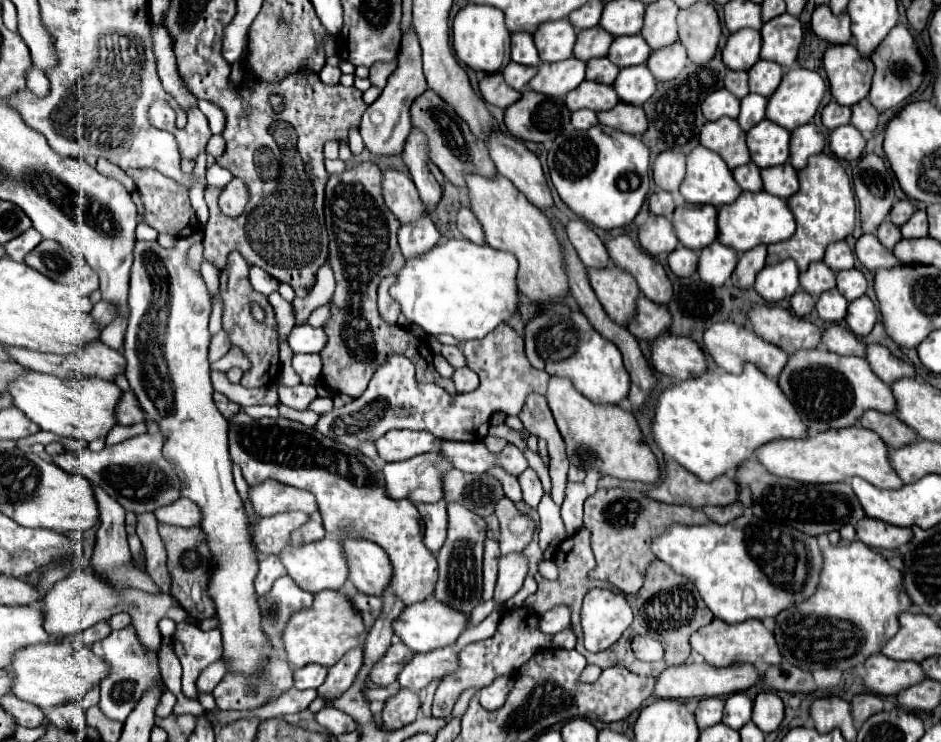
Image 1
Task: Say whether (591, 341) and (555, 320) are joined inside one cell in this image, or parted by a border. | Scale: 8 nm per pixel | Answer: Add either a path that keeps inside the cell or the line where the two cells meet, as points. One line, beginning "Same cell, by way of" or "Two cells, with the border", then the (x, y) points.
Same cell, by way of (589, 346)

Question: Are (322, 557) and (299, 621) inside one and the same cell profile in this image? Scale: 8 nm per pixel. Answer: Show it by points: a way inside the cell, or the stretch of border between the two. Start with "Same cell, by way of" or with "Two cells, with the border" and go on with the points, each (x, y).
Two cells, with the border (314, 596), (317, 593), (320, 593), (324, 590), (343, 591)

